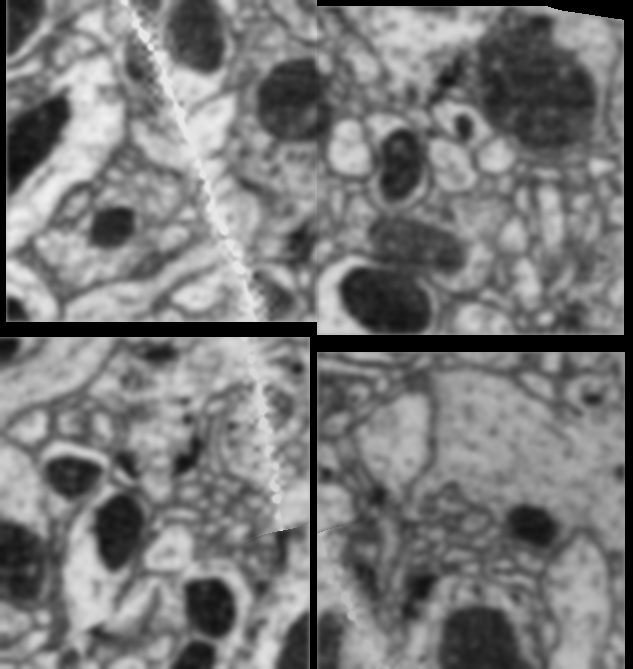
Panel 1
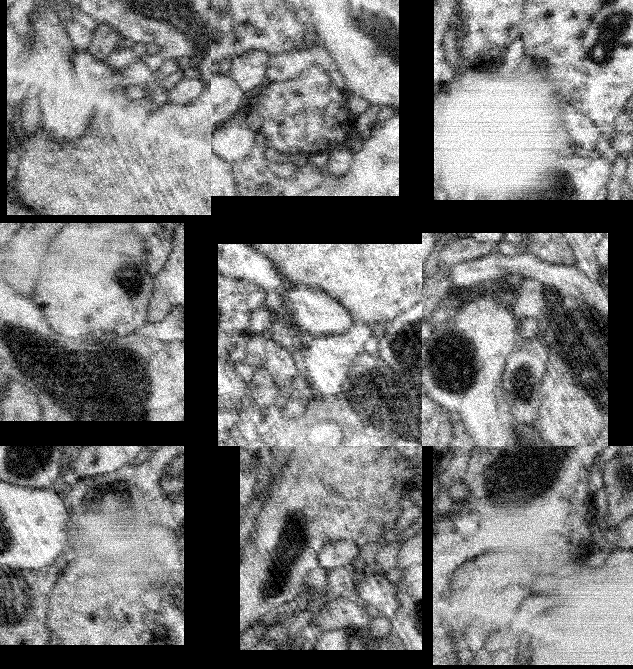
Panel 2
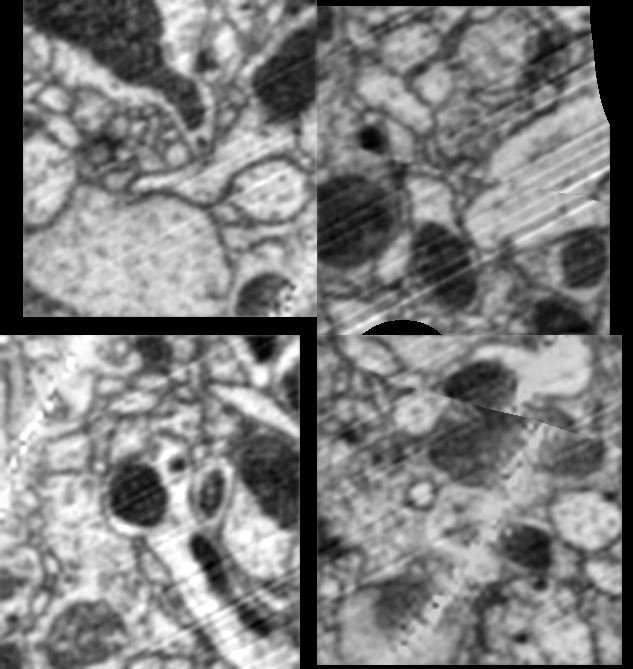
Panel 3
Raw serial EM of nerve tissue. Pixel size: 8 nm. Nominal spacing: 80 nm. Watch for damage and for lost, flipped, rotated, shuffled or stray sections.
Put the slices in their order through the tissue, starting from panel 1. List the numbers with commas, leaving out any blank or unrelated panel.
1, 2, 3

